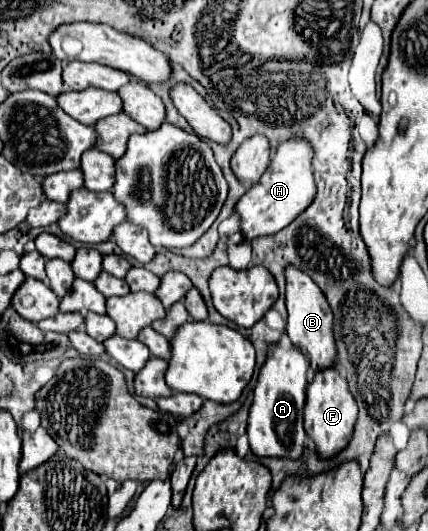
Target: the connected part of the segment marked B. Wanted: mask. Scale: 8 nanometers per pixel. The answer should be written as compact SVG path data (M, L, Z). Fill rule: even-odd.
M295 265L285 267L285 279L287 279L287 335L293 341L293 345L301 347L311 363L311 369L319 371L327 365L335 363L335 341L333 341L333 311L329 309L329 303L325 301L325 295L317 287L317 283L307 275L301 273Z

